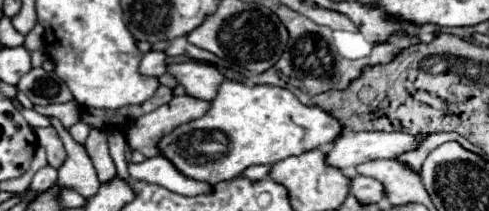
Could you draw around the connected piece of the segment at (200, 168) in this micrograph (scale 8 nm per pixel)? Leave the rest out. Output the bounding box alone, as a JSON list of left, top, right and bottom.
[158,79,340,183]

